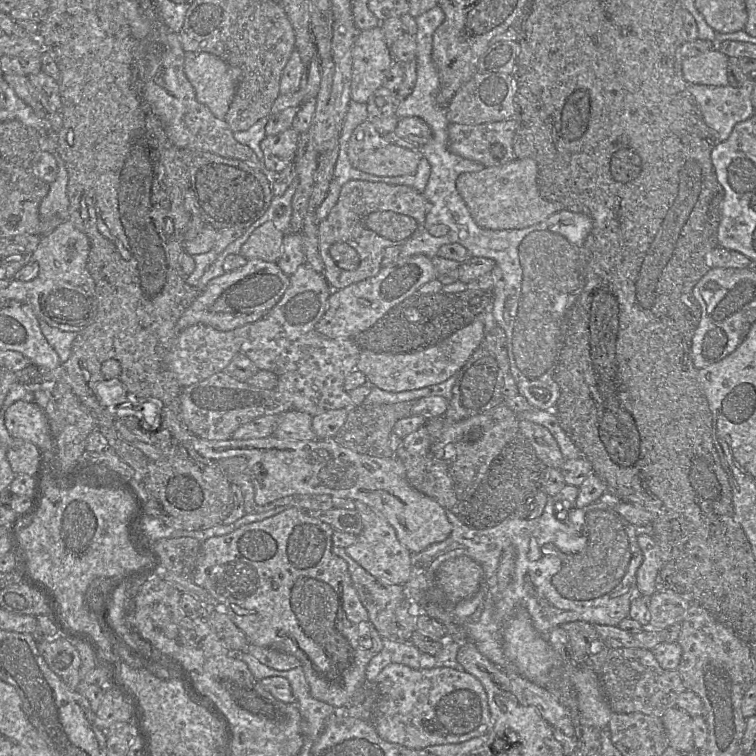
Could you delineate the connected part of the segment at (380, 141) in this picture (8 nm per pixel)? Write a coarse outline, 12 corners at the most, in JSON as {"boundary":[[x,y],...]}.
{"boundary":[[369,119],[354,129],[352,167],[413,174],[419,151],[385,140]]}

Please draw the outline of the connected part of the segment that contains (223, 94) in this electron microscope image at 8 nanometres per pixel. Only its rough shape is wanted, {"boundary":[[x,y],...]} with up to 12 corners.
{"boundary":[[185,52],[197,100],[224,120],[239,70],[215,55]]}

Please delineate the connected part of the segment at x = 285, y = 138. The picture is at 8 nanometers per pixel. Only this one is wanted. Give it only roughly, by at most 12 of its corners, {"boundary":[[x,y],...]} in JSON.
{"boundary":[[292,127],[260,143],[265,167],[294,162],[300,133]]}

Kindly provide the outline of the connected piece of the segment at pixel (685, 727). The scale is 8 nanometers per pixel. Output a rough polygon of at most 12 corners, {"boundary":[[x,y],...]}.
{"boundary":[[675,706],[662,722],[669,745],[682,753],[696,749],[693,717]]}

